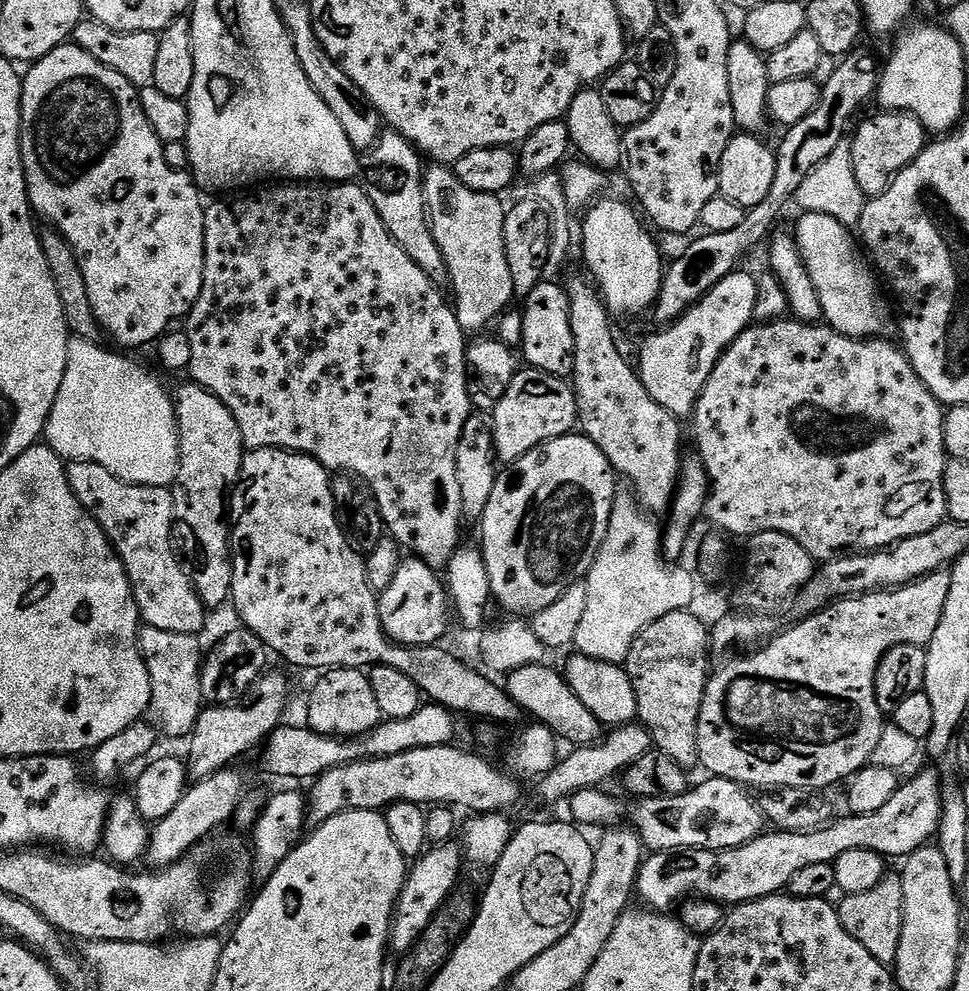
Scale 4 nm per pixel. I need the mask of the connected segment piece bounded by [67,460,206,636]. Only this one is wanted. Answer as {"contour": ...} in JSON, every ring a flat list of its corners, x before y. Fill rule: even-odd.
{"contour":[[74,460,67,469,70,490,74,490,78,502,82,502,98,526,102,526,130,578,141,621,147,627,166,630,170,634,200,636,206,609,192,585,191,575,185,565,184,568,180,565,172,549,176,511,171,491,158,486,127,484,114,478,110,470,98,466,98,462]]}

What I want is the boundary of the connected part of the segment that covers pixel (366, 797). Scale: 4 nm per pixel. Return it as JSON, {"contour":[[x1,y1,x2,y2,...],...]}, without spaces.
{"contour":[[452,744,442,746,426,746,406,750,402,754,388,756,384,760,357,760,355,764,338,766,334,770,324,772,316,777,311,785,312,793,307,793,308,819,319,826,324,821,334,818,339,812,380,812,392,804,408,802,421,806,451,806,453,809,465,808,468,814,504,814,520,800,520,788,515,784,507,771,499,772,492,764,487,764,480,756,472,752,463,752]]}

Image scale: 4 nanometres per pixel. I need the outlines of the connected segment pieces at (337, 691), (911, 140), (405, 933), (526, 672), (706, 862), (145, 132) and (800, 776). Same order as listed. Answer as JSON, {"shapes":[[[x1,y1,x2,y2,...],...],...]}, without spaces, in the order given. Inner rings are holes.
{"shapes":[[[334,668,323,673,324,676,312,688,308,696,307,727,322,736,339,736,341,738,359,738,374,730,382,723,378,710,378,701,374,699,374,686,370,686,368,672,358,668]],[[887,110,879,114,881,116,872,116,869,120,861,119,856,137,854,132,850,140,854,178,858,178,858,186,866,198,881,196,892,185,892,179,902,170,906,170,906,166,910,166,910,162,914,162,926,147,926,133,918,118,911,114]],[[456,842,435,845,431,850,425,851,415,861,416,864,407,869,404,885,396,903,396,911,392,913,392,926,388,929,388,947,394,953,411,953,416,947,416,941,424,935,428,925,436,919,444,899,456,888,460,878,460,864,465,863,461,845]],[[544,662,531,664,507,673,506,687,510,698,514,698,521,713,528,715,529,712,533,721,546,725,561,741,569,740,572,746,591,746,597,743,602,736,602,725,598,718,594,718,594,714,582,706,582,701,578,699,578,694,574,694,567,679,546,665]],[[920,772,913,780,905,779,896,789,894,798,890,798,890,802,886,802,886,806,882,806,882,810,874,810,874,814,862,814,861,816,844,814,841,820,833,819,823,828,806,834,772,830,769,831,769,836,761,834,742,846,717,852,705,848,679,848,676,852,651,853,640,865,635,895,639,899,641,896,645,900,643,903,652,910,672,910,668,908,674,907,673,909,675,909,677,905,689,898,715,900,721,906,735,906,783,893,794,878,794,874,798,874,798,870,806,870,806,866,835,864,838,858,842,858,842,854,847,854,850,850,874,850,885,858,891,858,891,856,907,858,911,852,925,847,940,831,940,815,943,805,942,780,939,780,932,772]],[[71,42,59,44,57,48,50,50,50,54,35,61,29,68,32,69,28,73,26,71,23,73,20,90,20,157,24,163,28,202,32,205,33,213,41,221,44,219,48,223,45,225,51,226,66,242,70,242,78,258,78,266,82,266,82,278,86,278,86,294,90,294,90,306,94,306,96,321,100,323,101,329,107,335,109,332,121,344,119,345,121,349,140,348,148,343,151,345,173,327,172,319,175,316,187,317,202,290,206,204,205,201,200,201,201,189,197,188,195,180,187,171,171,168,166,162,164,144,158,138,158,134,154,134,154,126,146,122,139,91,126,78,122,78,118,70,102,66,98,58,90,58,86,50]],[[941,570,939,572,931,572,929,576,923,576,921,580,917,580,915,584,906,584,903,588,893,588,891,590,885,590,882,592,872,592,869,596,857,596,855,598,840,598,835,602,829,603,823,610,813,611,806,620,802,621,801,624,796,624,793,628,788,628,781,631,779,634,771,637,759,649,760,653,752,660,752,668,756,673,753,676,740,676,737,680,732,680,729,684,719,684,716,678,709,679,706,690,704,691,704,697,702,698,702,710,698,714,698,746,696,747,696,754,698,757,699,767,705,768,708,771,707,775,712,778,719,778,721,780,732,780,738,785,747,786,749,789,752,788,764,788,760,790,771,790,773,788,802,788,805,790,824,790,820,788,832,788,835,784,843,785,845,781,856,775,857,772,862,768,869,767,874,750,878,746,878,738,882,738,882,730,886,726,885,713,880,711,878,702,876,701,876,675,878,674,878,666,882,662,882,658,892,648,897,648,903,644,919,644,921,646,927,646,930,642,930,638,934,638,934,630,938,630,938,622,942,622,942,610,946,606,946,594,950,594,950,578,952,577,951,571]]]}

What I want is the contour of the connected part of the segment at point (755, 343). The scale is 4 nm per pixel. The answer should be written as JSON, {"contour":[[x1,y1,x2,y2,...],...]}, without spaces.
{"contour":[[785,318,776,320,772,324,756,324,749,326,745,332,731,347,725,352,724,357,718,362,718,366,714,368,714,374,710,376,702,394,696,403,696,411,690,417,692,423,692,436,696,439,696,448,698,451,698,459,704,464,704,469,708,471,708,479,710,481,710,491,708,493,708,507,706,509,706,520,713,524,713,529,719,530,721,533,727,534,729,537,741,536,747,538,757,536,763,532,781,532,790,538,794,538,794,542,798,542,811,554,812,559,817,562,831,562,841,554,851,550,856,554,867,554,870,552,878,552,885,548,890,548,897,544,899,540,905,540,911,536,918,534,926,534,930,530,934,530,939,524,945,523,948,511,946,510,946,494,944,493,942,480,944,478,944,467,948,465,949,455,948,448,944,445,944,417,946,415,945,405,936,399,936,395,927,388,922,382,922,378,918,378,918,374,914,370,914,366,904,355,899,347,896,348,884,338,869,338,866,340,855,340,849,336,843,336,840,332,835,332,833,328,819,324,803,324,801,320]]}

